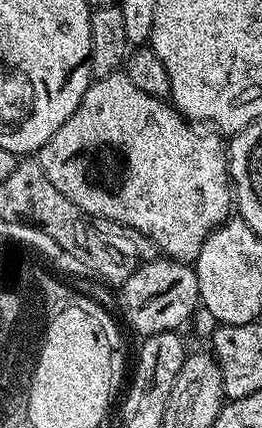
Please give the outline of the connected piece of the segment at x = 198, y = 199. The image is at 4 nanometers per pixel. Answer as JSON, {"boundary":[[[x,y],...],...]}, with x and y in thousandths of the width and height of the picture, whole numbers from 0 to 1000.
{"boundary":[[[458,166],[420,171],[412,180],[351,187],[324,222],[309,222],[309,241],[294,241],[294,259],[279,259],[279,269],[263,269],[263,278],[248,278],[248,287],[233,287],[233,297],[218,297],[210,313],[149,346],[141,374],[149,388],[172,400],[172,409],[187,409],[187,428],[202,428],[202,437],[218,437],[218,446],[233,446],[233,456],[248,456],[248,465],[263,465],[324,502],[347,505],[351,498],[363,512],[393,509],[508,530],[523,540],[569,549],[569,558],[584,558],[584,568],[599,568],[607,589],[626,603],[737,614],[756,605],[756,589],[767,586],[767,572],[782,568],[794,544],[847,526],[889,498],[889,451],[874,439],[866,350],[855,322],[832,308],[771,311],[760,301],[771,299],[748,297],[718,283],[653,243],[649,234],[569,222],[553,213],[538,213],[538,203],[508,203],[481,168]]]}

